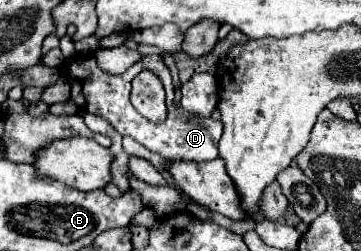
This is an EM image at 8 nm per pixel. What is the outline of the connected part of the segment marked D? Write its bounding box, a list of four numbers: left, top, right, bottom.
[65,54,223,162]

